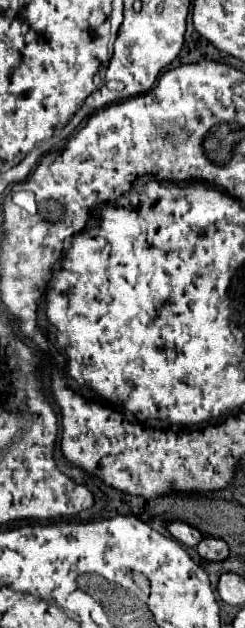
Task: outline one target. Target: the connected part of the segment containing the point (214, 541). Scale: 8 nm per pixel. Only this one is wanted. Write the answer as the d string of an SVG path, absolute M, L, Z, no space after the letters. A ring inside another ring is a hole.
M205 536L205 538L197 544L197 552L199 552L199 556L205 558L205 560L221 562L221 560L227 560L227 556L229 556L229 546L227 546L225 540Z

